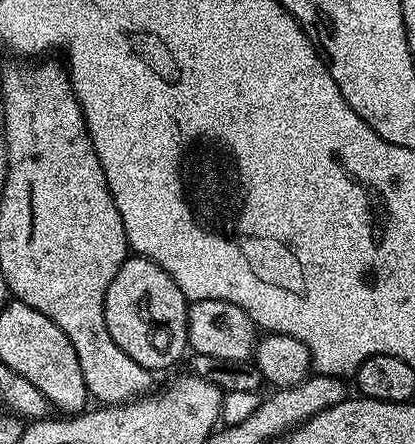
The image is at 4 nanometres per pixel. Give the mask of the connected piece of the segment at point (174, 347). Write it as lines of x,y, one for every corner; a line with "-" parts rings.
138,255
128,256
122,267
113,275
113,283
105,291
103,300
103,314
105,315
105,327
109,329
109,335
129,359
141,363
141,367
158,371
167,369
183,352
188,352
187,343
187,310
189,302
187,296
173,283
173,279
157,263

